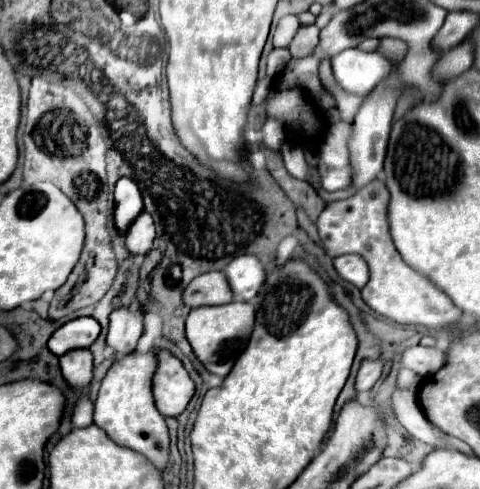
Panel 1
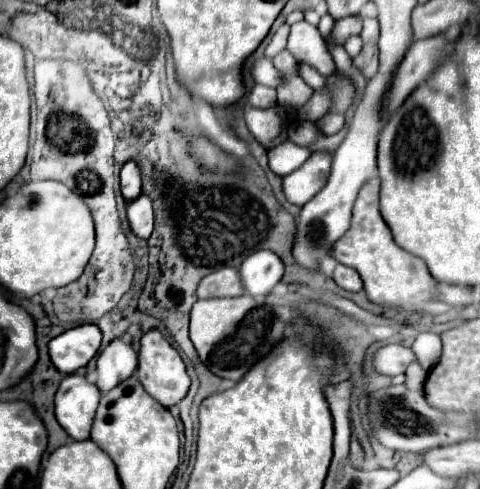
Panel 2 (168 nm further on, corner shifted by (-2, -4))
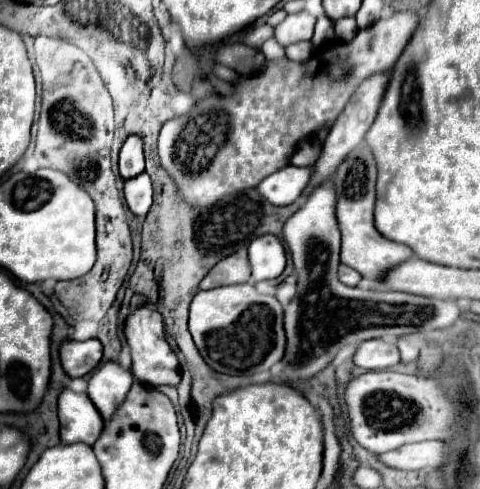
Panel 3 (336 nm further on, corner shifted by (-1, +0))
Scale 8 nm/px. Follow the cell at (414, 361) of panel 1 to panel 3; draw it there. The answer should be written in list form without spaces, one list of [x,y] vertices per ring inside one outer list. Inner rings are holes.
[[[366,340],[354,354],[354,364],[364,370],[386,370],[400,362],[400,352],[394,342]]]

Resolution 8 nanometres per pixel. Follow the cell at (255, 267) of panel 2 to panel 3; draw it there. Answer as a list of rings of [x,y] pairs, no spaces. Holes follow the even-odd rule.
[[[260,236],[248,246],[248,258],[252,266],[252,280],[278,278],[286,268],[286,252],[276,236]]]

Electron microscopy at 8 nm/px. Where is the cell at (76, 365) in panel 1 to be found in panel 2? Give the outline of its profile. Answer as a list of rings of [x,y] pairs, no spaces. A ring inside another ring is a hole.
[[[69,374],[55,394],[55,416],[73,440],[89,438],[101,392],[83,374]]]

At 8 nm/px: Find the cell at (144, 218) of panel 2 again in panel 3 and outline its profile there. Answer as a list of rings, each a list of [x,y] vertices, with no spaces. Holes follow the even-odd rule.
[[[146,172],[136,176],[134,180],[126,180],[124,198],[126,198],[128,208],[136,216],[144,218],[148,214],[150,204],[152,204],[152,184],[150,184],[150,178],[146,176]]]

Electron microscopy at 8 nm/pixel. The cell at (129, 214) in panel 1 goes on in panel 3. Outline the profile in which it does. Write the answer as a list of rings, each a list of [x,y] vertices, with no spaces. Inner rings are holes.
[[[128,136],[120,150],[120,176],[130,180],[144,172],[144,152],[140,136]]]

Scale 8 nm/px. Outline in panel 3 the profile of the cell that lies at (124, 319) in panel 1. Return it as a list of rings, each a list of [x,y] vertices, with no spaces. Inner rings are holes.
[[[108,360],[92,372],[88,380],[88,396],[104,416],[104,420],[110,418],[110,412],[114,412],[114,404],[118,404],[118,400],[126,396],[132,382],[132,372],[124,370],[116,360]]]

